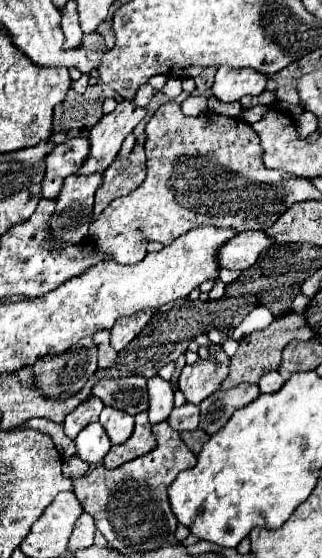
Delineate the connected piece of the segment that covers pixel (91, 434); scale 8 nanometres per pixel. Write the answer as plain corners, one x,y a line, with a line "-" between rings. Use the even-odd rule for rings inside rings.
99,422
85,426
73,442
75,442
75,456
79,456
83,462
89,464
99,464
111,448
111,442

